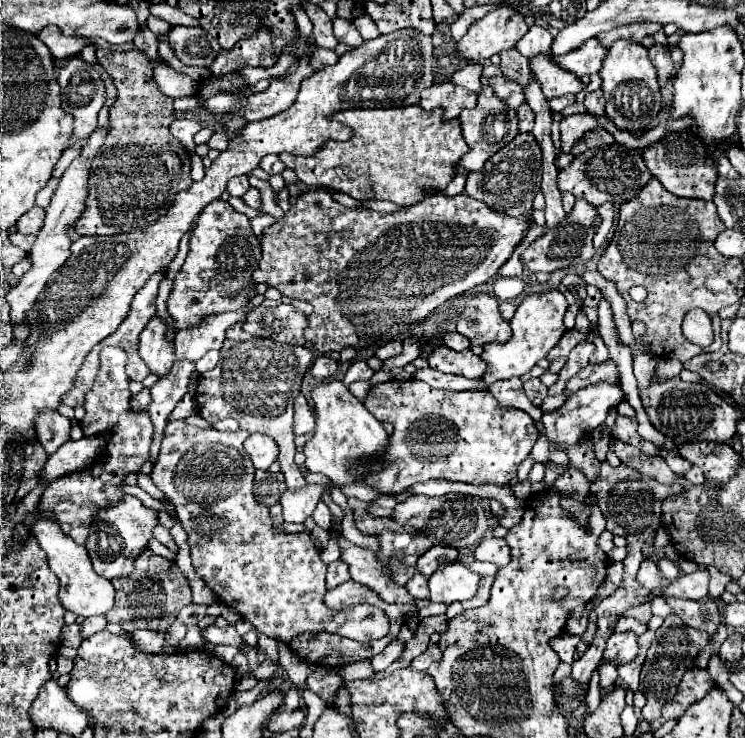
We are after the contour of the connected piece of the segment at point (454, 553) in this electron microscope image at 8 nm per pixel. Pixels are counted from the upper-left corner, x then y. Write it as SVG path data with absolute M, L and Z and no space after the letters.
M434 544L426 554L420 556L420 560L418 560L418 572L424 574L424 576L430 576L440 566L456 562L460 558L462 558L462 552L458 552L458 548L448 548L448 546Z

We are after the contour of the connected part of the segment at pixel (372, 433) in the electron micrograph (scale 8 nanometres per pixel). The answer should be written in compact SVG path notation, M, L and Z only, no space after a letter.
M340 380L320 382L312 390L314 412L316 412L316 430L314 438L306 442L304 466L310 472L326 474L336 486L354 484L360 476L368 476L370 472L380 472L384 464L380 458L388 446L388 434L384 426L364 408L364 404L352 396L352 392Z

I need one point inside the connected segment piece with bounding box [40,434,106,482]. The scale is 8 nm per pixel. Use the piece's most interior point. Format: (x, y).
(75, 455)

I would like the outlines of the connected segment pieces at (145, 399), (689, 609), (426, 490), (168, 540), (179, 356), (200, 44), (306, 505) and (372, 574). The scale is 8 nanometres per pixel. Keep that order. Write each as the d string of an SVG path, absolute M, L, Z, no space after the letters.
M144 388L140 394L132 396L132 400L130 400L132 410L146 410L148 404L150 404L150 390L148 388Z
M706 596L704 600L680 600L680 598L668 598L666 600L674 614L686 624L686 626L694 626L696 630L702 630L710 636L718 632L722 620L720 620L720 610L718 606Z
M430 480L418 486L412 486L408 490L410 494L426 494L426 496L446 496L446 494L470 494L470 484L462 482L450 482L450 480Z
M156 526L154 530L156 530L156 532L154 532L154 534L156 534L156 540L160 540L160 542L162 542L164 546L168 546L170 550L178 550L178 546L176 546L170 530L166 530L164 526Z
M244 308L230 314L218 314L208 318L202 326L180 330L174 339L176 360L200 360L208 350L220 350L226 330L244 318Z
M172 26L168 34L170 46L186 66L210 66L220 46L198 26Z
M306 484L300 490L286 490L280 498L282 504L282 518L286 522L298 522L302 524L308 516L312 516L316 504L320 502L320 494L324 490L334 488L334 484L330 486L320 486L320 484Z
M332 520L330 532L336 534L336 542L338 542L340 550L342 550L342 556L340 556L340 558L348 564L350 576L352 576L356 582L360 582L360 584L364 584L364 586L376 590L386 602L414 602L414 598L410 596L410 592L408 592L406 588L396 586L396 584L390 580L390 576L386 574L384 566L376 560L376 556L374 556L372 550L360 548L360 546L356 546L356 544L348 542L348 540L338 532L334 520Z

